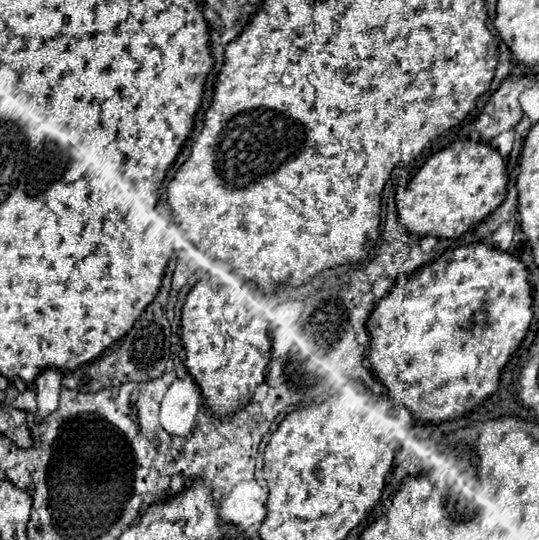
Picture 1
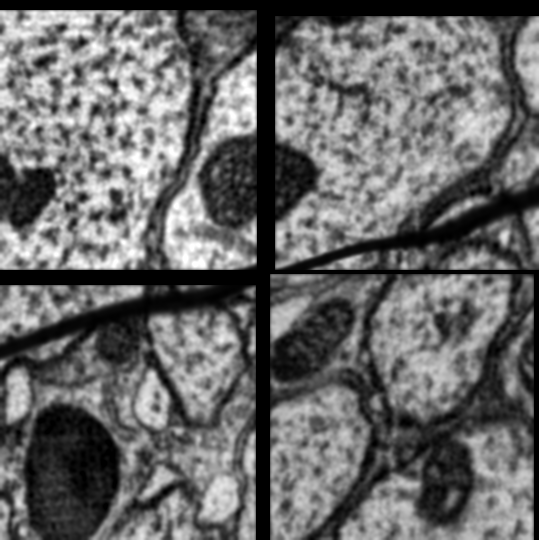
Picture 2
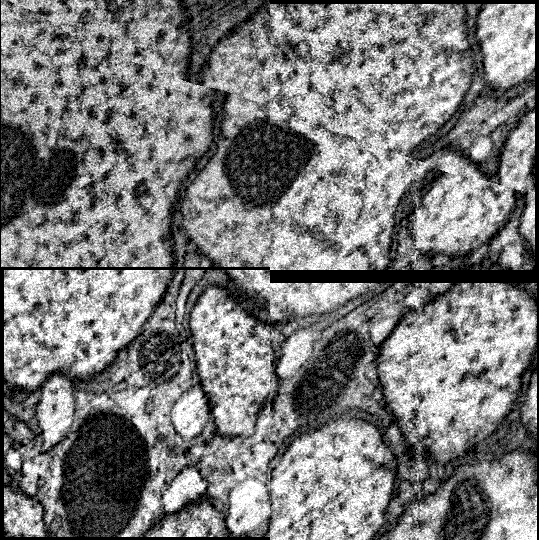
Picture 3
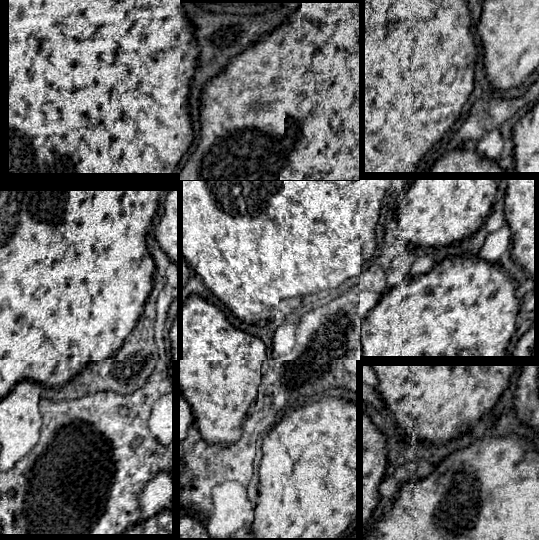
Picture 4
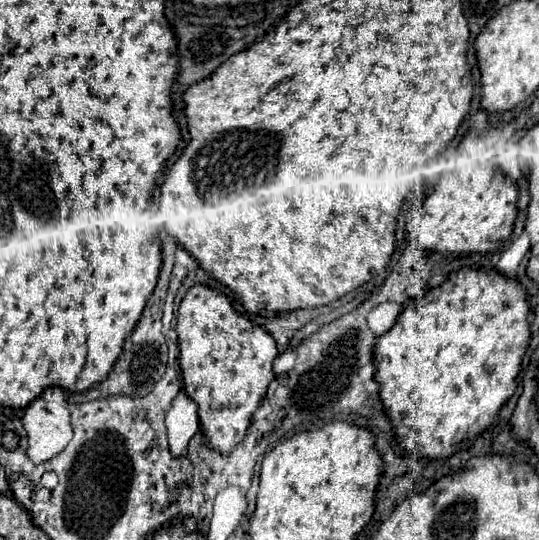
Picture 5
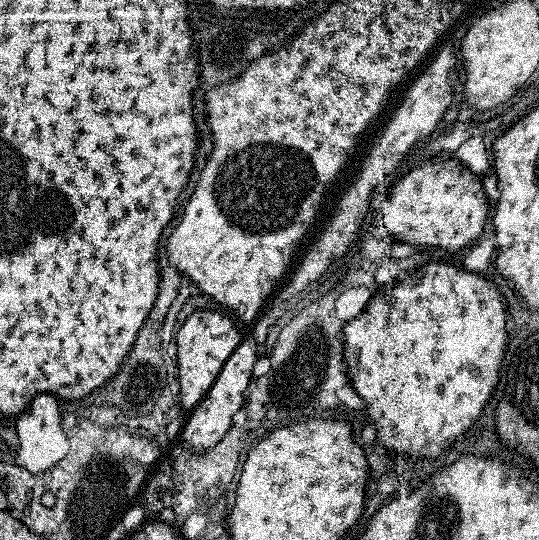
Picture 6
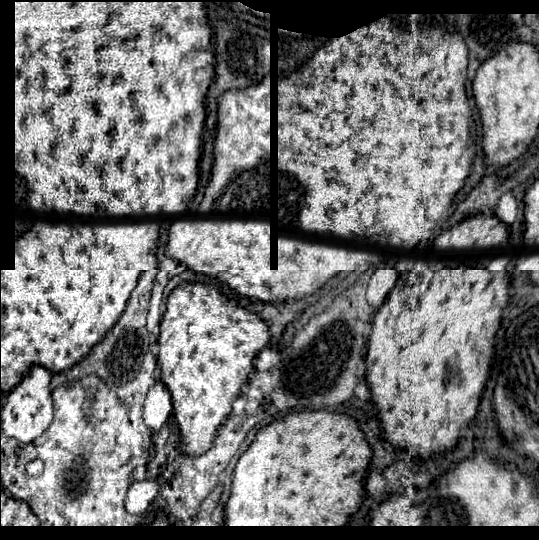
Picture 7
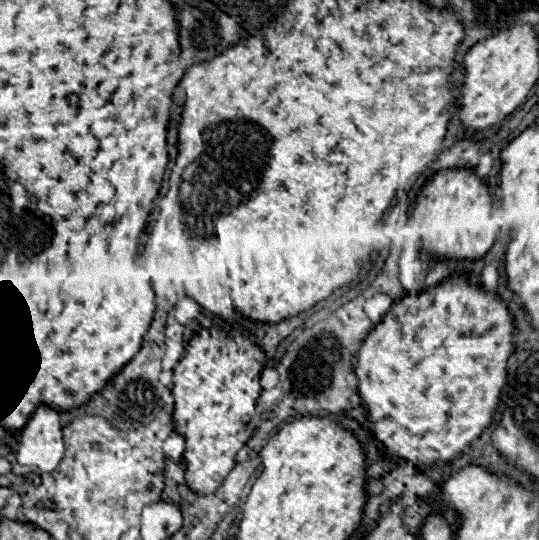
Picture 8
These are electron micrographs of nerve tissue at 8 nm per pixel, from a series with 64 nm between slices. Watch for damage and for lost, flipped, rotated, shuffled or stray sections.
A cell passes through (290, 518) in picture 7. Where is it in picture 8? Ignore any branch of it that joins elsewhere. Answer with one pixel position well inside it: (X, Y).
(303, 493)

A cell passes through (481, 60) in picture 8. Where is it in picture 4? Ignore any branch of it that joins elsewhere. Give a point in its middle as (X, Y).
(517, 22)

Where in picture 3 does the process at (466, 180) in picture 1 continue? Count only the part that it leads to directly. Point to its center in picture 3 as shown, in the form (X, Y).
(470, 203)

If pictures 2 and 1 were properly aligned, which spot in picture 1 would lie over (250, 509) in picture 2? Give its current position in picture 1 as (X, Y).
(273, 518)

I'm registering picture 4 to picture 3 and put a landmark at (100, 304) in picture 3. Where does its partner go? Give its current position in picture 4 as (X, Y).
(83, 318)

